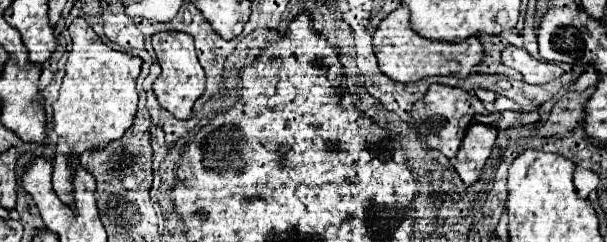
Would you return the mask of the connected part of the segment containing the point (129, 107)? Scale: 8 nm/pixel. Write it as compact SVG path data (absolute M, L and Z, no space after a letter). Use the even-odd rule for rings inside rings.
M82 17L70 23L68 33L72 37L72 51L68 53L60 97L52 105L54 131L58 135L52 185L60 199L72 205L72 169L68 169L68 153L80 155L86 149L100 149L110 141L120 139L128 125L132 125L138 105L136 79L142 67L142 59L110 49Z

